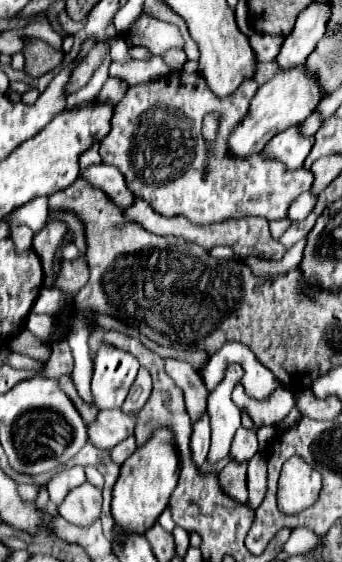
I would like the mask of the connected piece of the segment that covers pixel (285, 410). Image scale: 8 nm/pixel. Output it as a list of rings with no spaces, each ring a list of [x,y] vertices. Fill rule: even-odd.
[[[241,384],[233,390],[232,400],[239,408],[247,408],[255,426],[277,426],[295,406],[293,392],[279,386],[267,400],[251,400]]]

